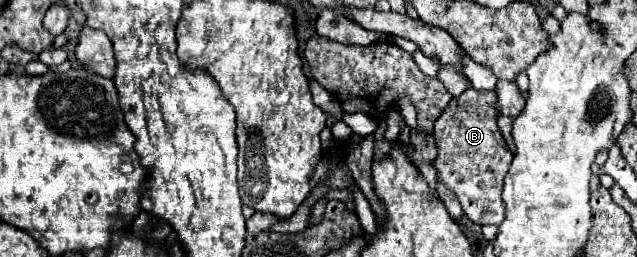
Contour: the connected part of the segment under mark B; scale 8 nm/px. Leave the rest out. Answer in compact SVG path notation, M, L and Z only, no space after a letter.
M468 88L450 100L438 122L434 124L434 142L438 156L434 168L442 182L458 196L466 216L478 224L500 224L504 220L502 186L512 152L498 130L498 96L496 90Z

